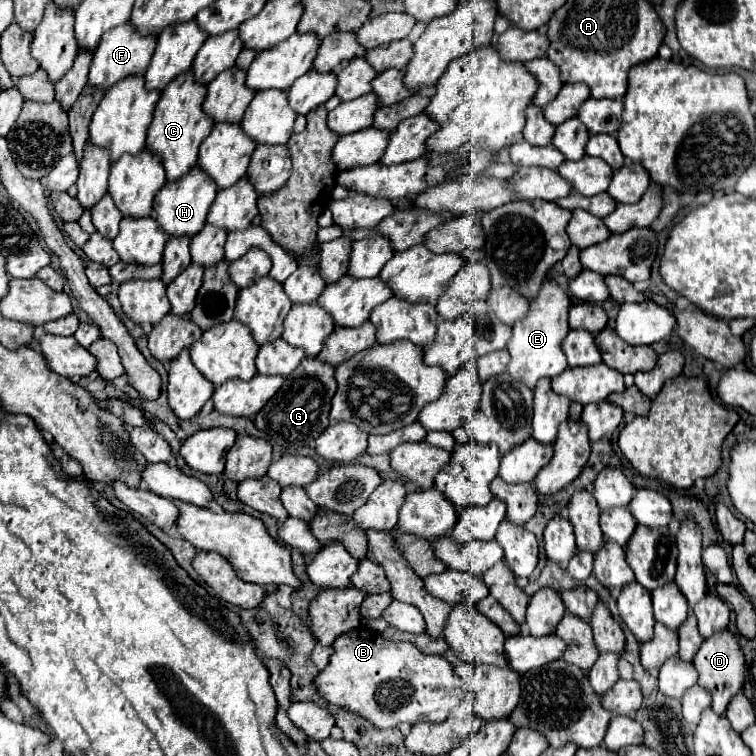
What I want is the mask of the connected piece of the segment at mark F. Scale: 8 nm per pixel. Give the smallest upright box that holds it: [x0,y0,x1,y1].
[87,22,157,92]

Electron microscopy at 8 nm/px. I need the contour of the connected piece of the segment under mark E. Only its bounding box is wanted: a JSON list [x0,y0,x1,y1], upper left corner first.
[507,282,569,390]

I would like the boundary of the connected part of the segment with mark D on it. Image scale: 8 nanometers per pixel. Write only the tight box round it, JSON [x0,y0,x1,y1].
[693,630,745,716]

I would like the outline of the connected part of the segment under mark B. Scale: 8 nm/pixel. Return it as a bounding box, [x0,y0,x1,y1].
[313,628,465,728]

